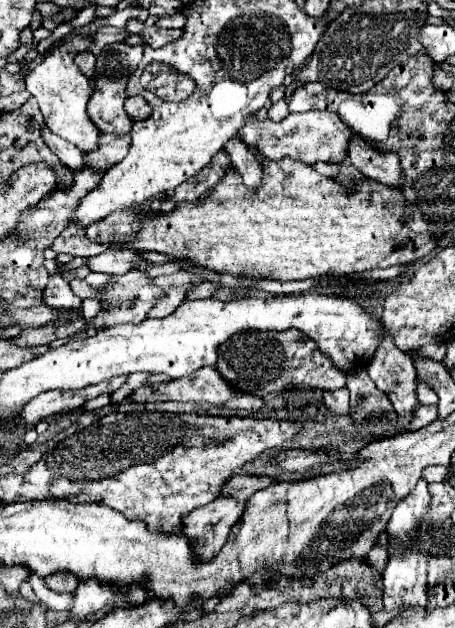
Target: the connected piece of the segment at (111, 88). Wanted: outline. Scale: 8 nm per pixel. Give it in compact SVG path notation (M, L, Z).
M114 42L102 50L102 54L96 58L96 80L94 80L94 94L92 100L88 102L88 114L92 122L100 128L104 134L114 134L114 136L124 136L130 132L134 120L126 114L124 110L124 88L128 76L134 72L134 68L142 60L142 48L138 46L128 46L122 42Z

